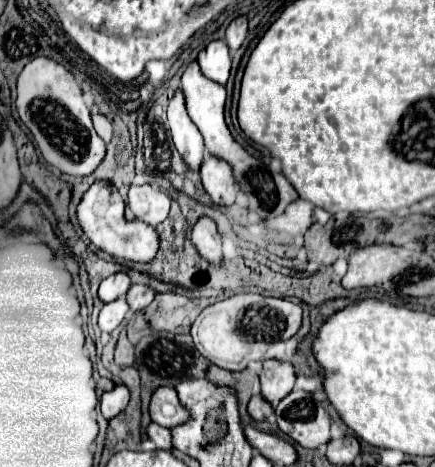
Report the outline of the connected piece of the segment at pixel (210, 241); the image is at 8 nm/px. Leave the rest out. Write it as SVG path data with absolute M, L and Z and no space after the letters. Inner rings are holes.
M201 218L191 232L191 242L197 248L199 256L207 260L213 266L219 266L223 262L223 252L221 252L221 236L217 232L217 226L211 218Z

